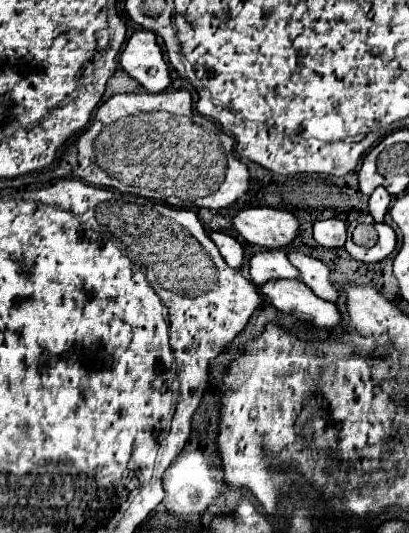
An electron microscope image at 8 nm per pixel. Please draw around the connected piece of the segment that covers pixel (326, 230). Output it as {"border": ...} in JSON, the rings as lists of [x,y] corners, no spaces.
{"border":[[[331,217],[331,219],[317,221],[313,227],[313,235],[315,241],[323,247],[343,247],[347,239],[347,229],[341,219]]]}

